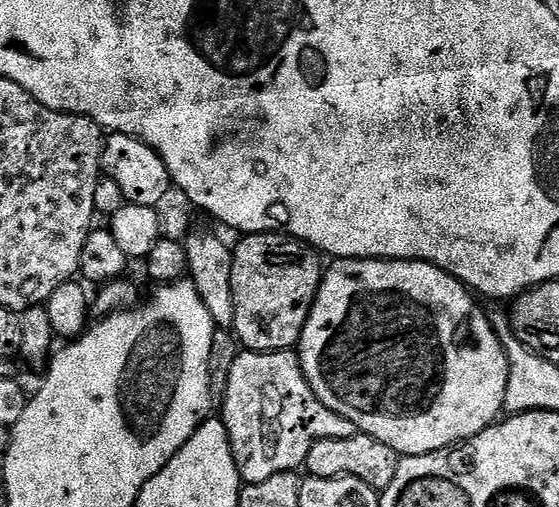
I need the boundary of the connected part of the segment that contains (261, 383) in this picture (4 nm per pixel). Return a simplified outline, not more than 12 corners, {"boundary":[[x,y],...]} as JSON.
{"boundary":[[290,350],[239,351],[220,409],[246,484],[359,435]]}

